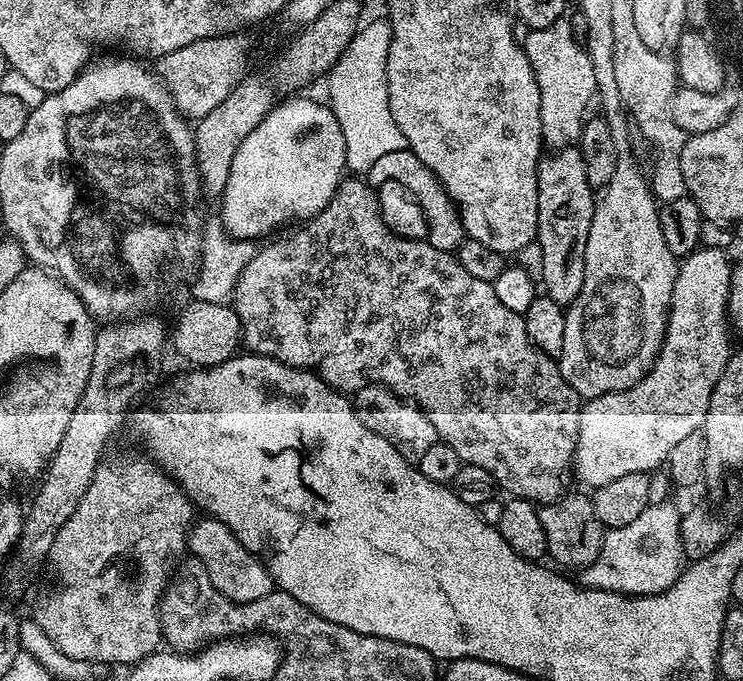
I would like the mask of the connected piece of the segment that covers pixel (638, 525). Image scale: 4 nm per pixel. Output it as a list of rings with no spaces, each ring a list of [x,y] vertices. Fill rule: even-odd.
[[[649,503],[648,508],[642,510],[638,518],[634,518],[634,522],[605,531],[598,558],[579,573],[579,583],[583,587],[600,588],[603,592],[623,592],[625,596],[655,596],[663,594],[680,577],[686,564],[686,560],[683,560],[683,556],[686,556],[686,545],[680,538],[682,512],[672,504],[656,503]]]

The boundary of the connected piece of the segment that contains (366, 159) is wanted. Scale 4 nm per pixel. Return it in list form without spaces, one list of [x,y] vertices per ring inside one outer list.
[[[385,19],[376,20],[365,28],[363,25],[326,76],[326,100],[338,118],[338,126],[342,126],[342,138],[346,142],[346,168],[352,174],[367,174],[378,158],[406,147],[404,135],[402,130],[398,130],[398,122],[394,122],[388,101],[386,62],[389,43]]]

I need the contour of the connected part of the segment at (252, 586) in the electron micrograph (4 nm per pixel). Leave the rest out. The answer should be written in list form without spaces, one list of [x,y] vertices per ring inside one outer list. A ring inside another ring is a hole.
[[[200,519],[188,529],[186,548],[208,571],[210,582],[214,582],[220,593],[239,604],[271,596],[274,591],[272,576],[260,561],[260,557],[250,554],[250,550],[246,550],[246,546],[242,546],[242,542],[238,542],[238,538],[234,538],[232,531],[220,520]]]

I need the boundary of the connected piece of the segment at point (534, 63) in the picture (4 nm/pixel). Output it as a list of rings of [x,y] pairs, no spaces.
[[[562,18],[545,28],[533,28],[529,31],[526,42],[523,44],[524,53],[530,58],[532,73],[536,76],[538,90],[540,91],[540,117],[544,123],[545,137],[557,140],[560,144],[579,141],[580,127],[584,125],[586,113],[589,111],[588,103],[593,103],[597,95],[594,76],[594,66],[588,56],[588,49],[572,33],[572,28],[567,24],[567,19]]]

